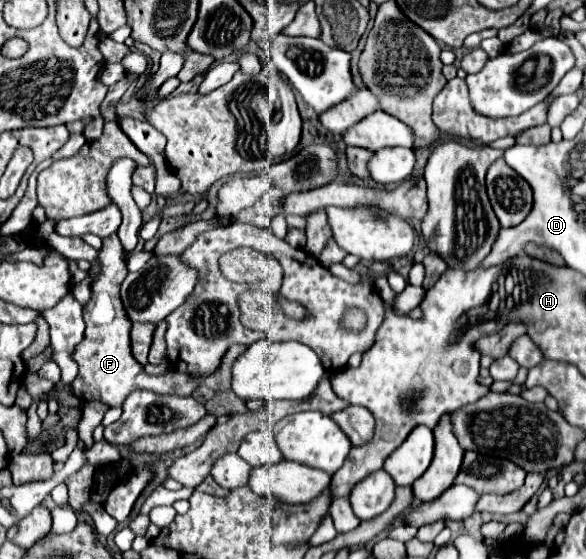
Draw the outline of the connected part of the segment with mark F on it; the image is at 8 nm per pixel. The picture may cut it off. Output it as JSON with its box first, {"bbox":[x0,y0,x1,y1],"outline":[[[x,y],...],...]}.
{"bbox":[70,235,248,407],"outline":[[[116,235],[104,239],[104,247],[102,247],[100,257],[98,257],[102,263],[102,275],[92,285],[92,299],[84,305],[86,335],[74,353],[74,361],[78,363],[78,375],[70,385],[72,393],[82,403],[102,401],[110,407],[122,407],[128,393],[132,393],[136,389],[148,389],[148,391],[154,391],[158,395],[178,395],[178,397],[192,395],[192,391],[200,385],[208,385],[214,391],[230,391],[232,363],[238,359],[238,355],[242,355],[248,349],[246,345],[232,345],[228,355],[224,355],[224,361],[222,361],[218,373],[212,377],[206,377],[204,381],[202,379],[194,381],[194,379],[184,377],[184,373],[174,373],[174,371],[170,371],[166,375],[152,377],[152,375],[146,375],[144,367],[134,361],[134,357],[130,353],[132,321],[126,315],[122,299],[120,299],[120,285],[122,285],[124,277],[128,275],[126,263],[124,263],[124,257],[126,257],[124,253],[126,253],[126,249],[122,247],[122,243]]]}

